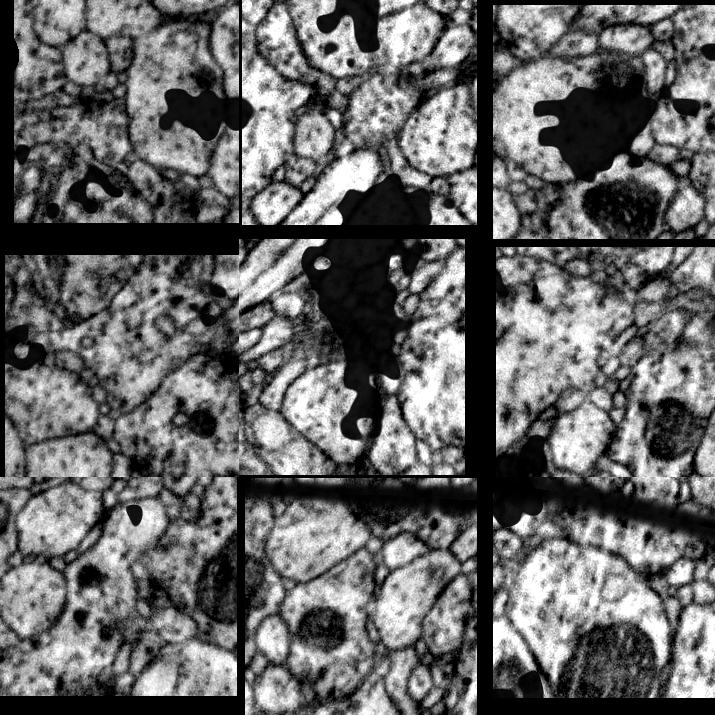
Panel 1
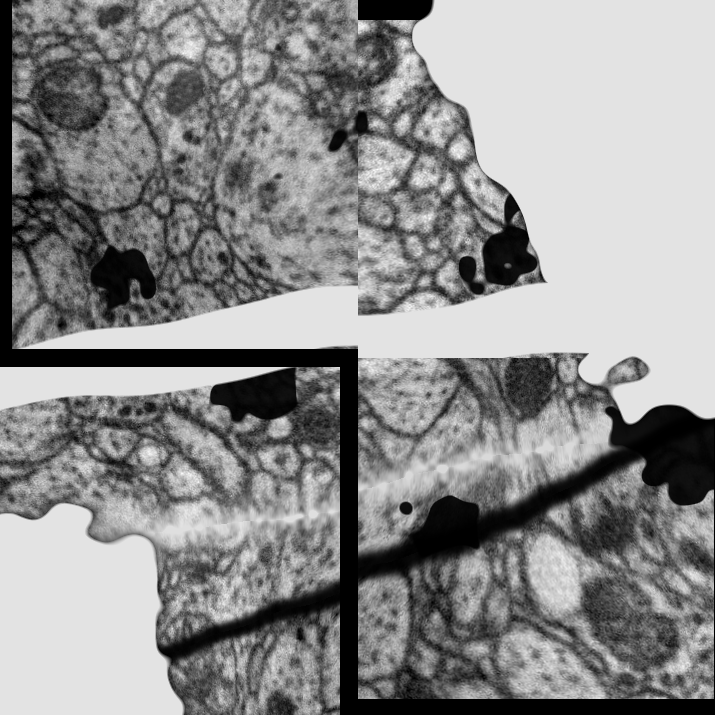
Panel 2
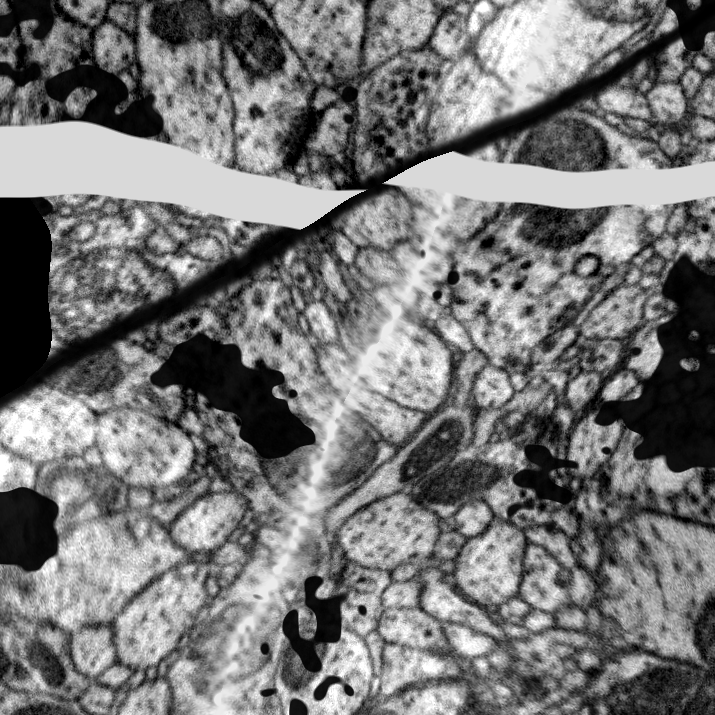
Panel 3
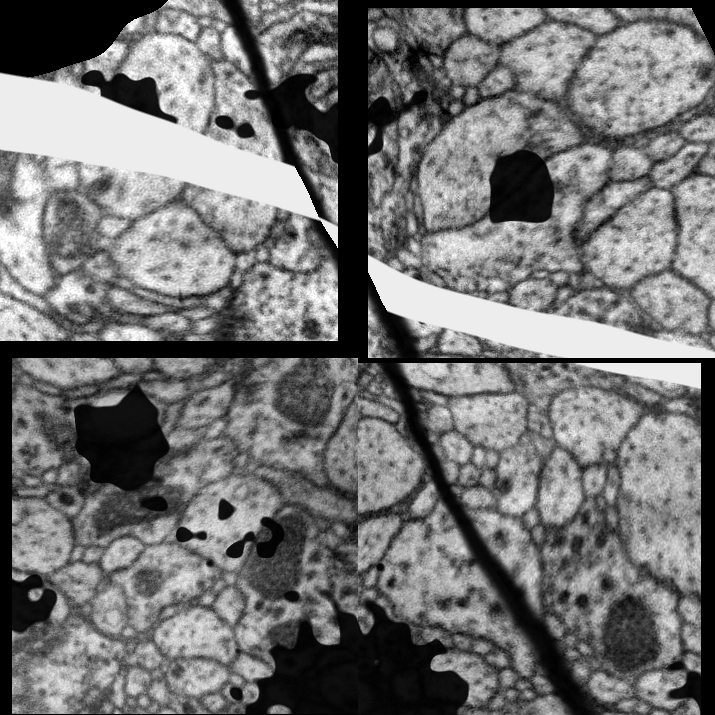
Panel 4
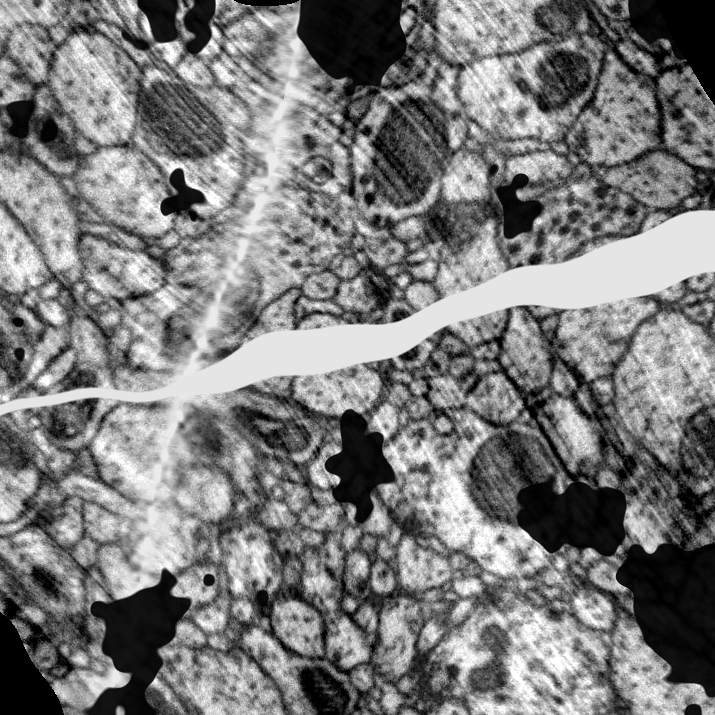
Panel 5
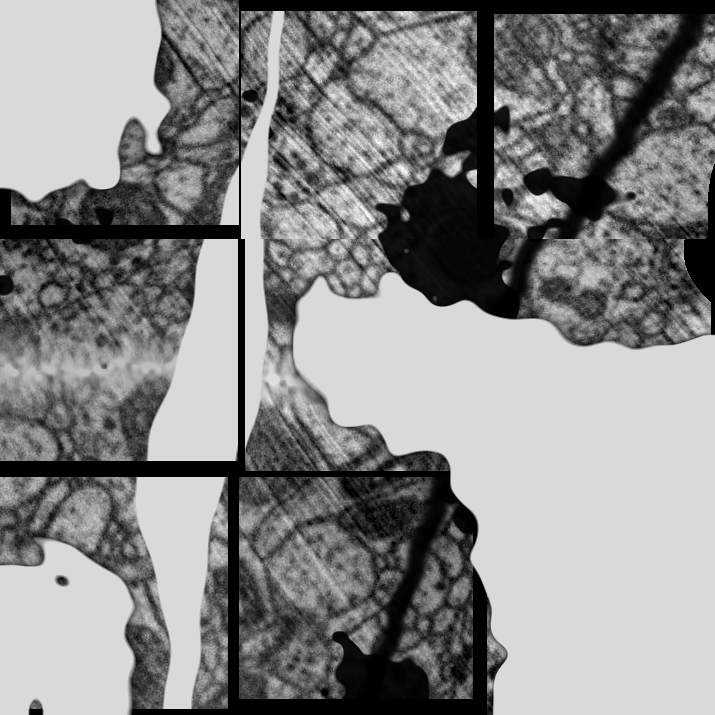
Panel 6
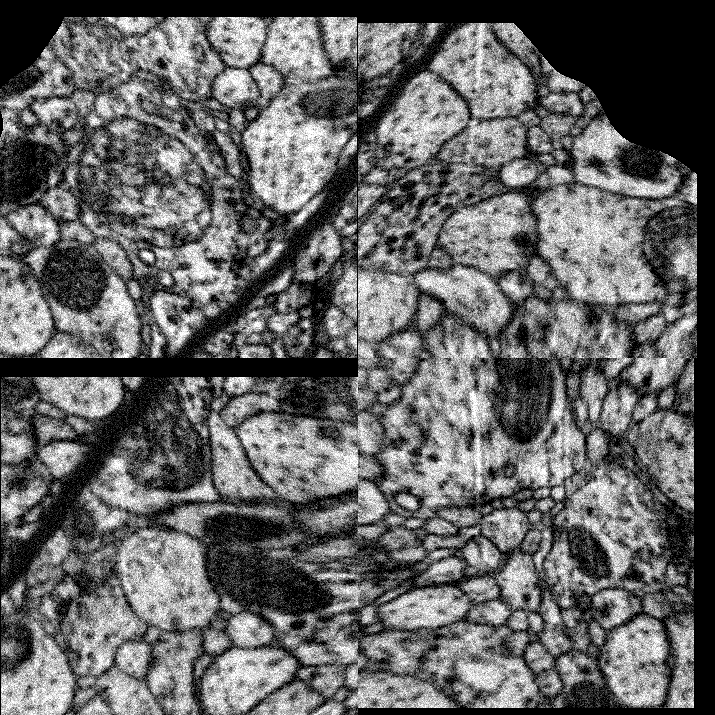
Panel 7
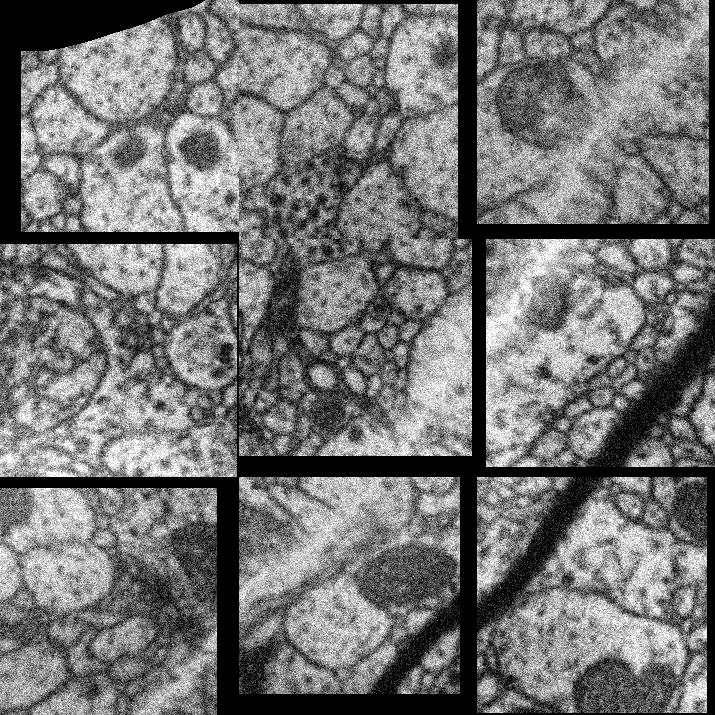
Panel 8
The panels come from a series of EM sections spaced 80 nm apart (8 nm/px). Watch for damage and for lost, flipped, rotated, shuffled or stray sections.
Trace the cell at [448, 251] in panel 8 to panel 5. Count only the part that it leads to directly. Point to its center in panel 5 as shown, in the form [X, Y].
[527, 360]

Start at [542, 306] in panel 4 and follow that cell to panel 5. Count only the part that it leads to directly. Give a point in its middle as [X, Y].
[546, 168]

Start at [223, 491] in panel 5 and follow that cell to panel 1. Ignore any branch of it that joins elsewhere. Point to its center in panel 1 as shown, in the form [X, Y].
[405, 549]

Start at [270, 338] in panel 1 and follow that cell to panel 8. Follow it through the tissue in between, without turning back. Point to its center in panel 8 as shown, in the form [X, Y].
[294, 377]

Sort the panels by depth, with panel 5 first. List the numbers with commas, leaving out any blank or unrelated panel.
5, 6, 3, 7, 8, 2, 4, 1

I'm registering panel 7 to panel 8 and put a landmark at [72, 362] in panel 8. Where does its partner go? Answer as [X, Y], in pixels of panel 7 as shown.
[185, 216]

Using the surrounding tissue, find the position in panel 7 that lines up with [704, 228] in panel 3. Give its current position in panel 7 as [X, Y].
[590, 499]

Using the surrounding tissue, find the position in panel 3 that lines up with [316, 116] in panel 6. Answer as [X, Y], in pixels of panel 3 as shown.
[435, 96]

